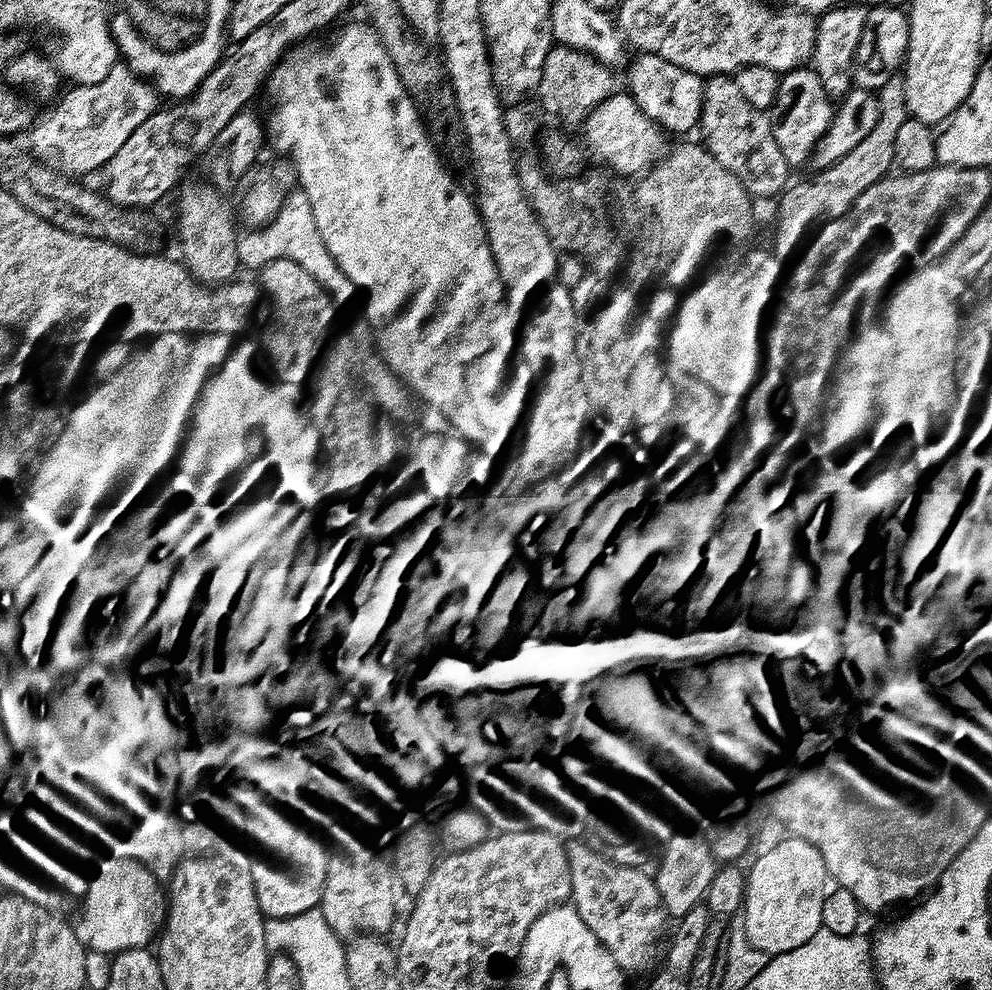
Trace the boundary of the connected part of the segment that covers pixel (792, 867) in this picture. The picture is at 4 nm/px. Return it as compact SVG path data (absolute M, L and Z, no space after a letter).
M789 835L778 846L769 848L746 873L744 881L742 911L749 942L771 957L810 942L821 927L824 880L824 859L810 842Z

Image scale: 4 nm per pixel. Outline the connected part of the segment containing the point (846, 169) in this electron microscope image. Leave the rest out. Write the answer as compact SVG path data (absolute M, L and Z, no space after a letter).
M903 75L892 76L876 92L878 102L878 120L874 122L874 130L850 150L838 162L834 162L828 168L819 169L813 180L800 180L789 183L778 196L780 205L776 208L776 229L772 232L771 251L781 258L795 257L801 251L806 237L825 220L833 220L846 210L862 194L862 190L870 190L874 182L878 182L883 176L893 171L896 159L894 158L895 135L902 126L902 122L910 119L906 106L906 90L904 89Z

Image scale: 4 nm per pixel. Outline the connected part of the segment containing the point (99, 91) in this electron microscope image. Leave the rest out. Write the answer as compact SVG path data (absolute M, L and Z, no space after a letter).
M117 62L102 82L78 84L69 89L49 110L48 116L41 120L39 117L27 129L26 137L31 155L51 162L61 173L72 178L84 178L80 176L87 172L99 173L110 158L118 154L126 138L130 138L130 134L134 134L134 130L138 130L138 126L142 126L158 107L153 85L131 72L123 62Z

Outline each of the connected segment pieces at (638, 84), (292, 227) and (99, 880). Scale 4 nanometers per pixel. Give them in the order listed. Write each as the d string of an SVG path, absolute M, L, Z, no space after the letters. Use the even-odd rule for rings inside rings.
M641 52L639 54L633 55L632 65L631 60L630 63L627 65L628 68L628 88L627 91L632 96L634 102L639 106L644 113L653 120L655 124L659 124L661 128L664 129L665 133L672 134L672 132L688 132L697 127L700 123L700 111L702 110L702 90L705 87L705 81L701 79L701 77L696 76L690 70L682 70L682 66L674 66L674 62L666 62L662 58L658 58L654 54L650 54L649 52Z
M294 188L285 195L280 204L279 212L270 223L263 228L247 229L237 235L236 249L240 264L246 269L259 270L270 261L285 258L287 261L298 263L302 270L306 270L331 297L333 304L338 308L350 305L358 298L358 290L334 262L333 256L322 242L322 236L317 230L314 212L310 207L310 200L304 191Z
M113 854L113 856L106 856L99 861L98 860L99 858L95 861L95 864L97 864L93 874L91 872L89 875L86 893L84 893L82 896L82 901L84 901L84 904L82 906L80 923L76 922L74 926L74 932L78 940L80 940L81 944L84 945L87 951L102 953L107 956L116 955L119 952L124 952L126 949L138 949L147 947L151 943L149 942L150 937L152 937L152 939L155 937L155 934L157 933L157 930L160 926L160 913L158 914L158 905L160 905L160 907L163 905L164 894L159 879L153 875L153 873L150 872L148 868L142 867L142 865L138 863L136 859L130 859L119 854Z

